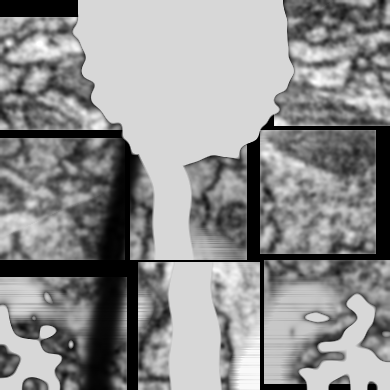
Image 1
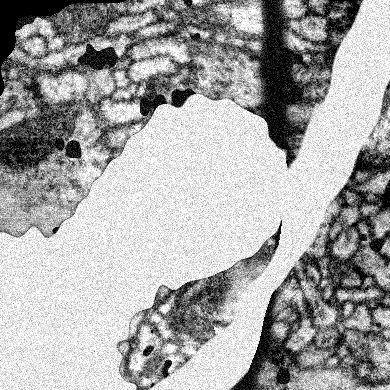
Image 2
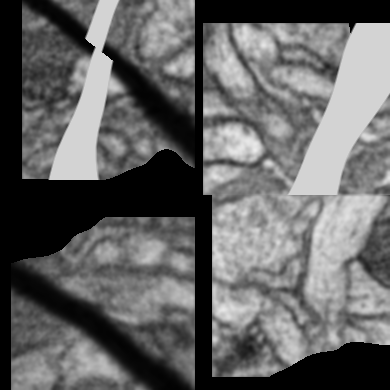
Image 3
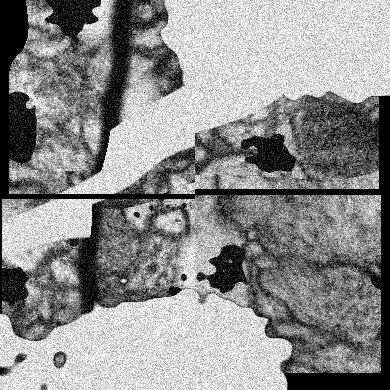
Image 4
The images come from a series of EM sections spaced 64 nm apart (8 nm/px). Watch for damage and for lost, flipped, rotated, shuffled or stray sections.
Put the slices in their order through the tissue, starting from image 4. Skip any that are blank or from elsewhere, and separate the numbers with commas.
4, 3, 1, 2

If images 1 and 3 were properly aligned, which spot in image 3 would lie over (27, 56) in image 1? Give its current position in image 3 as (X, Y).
(316, 89)

